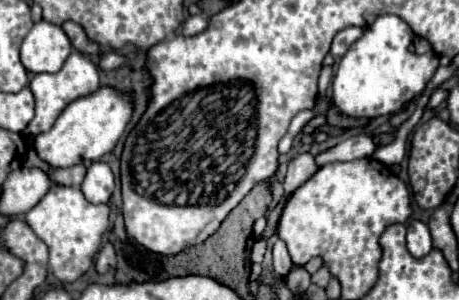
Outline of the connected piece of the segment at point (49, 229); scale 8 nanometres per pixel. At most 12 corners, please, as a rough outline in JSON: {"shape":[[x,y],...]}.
{"shape":[[55,184],[25,214],[49,266],[75,282],[93,264],[109,206]]}

